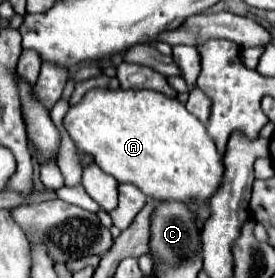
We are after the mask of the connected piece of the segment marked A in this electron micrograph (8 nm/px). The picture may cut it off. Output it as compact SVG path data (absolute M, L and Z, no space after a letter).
M90 90L76 106L64 116L64 126L74 144L92 154L94 162L112 174L118 182L130 182L138 186L148 200L180 200L180 202L204 202L220 190L224 182L222 154L218 152L208 130L194 114L186 110L176 98L168 98L156 90Z

